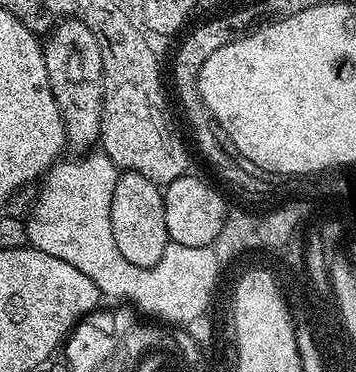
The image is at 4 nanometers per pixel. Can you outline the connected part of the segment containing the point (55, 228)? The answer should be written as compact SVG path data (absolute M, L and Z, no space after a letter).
M89 151L74 157L77 157L74 161L54 161L48 173L44 174L36 200L25 221L29 245L47 255L55 255L55 259L63 259L63 263L71 263L71 267L79 267L79 271L90 277L106 298L118 297L118 302L128 303L146 318L170 326L179 326L187 319L197 319L205 308L206 300L210 299L210 286L215 284L214 252L205 252L203 247L183 247L169 243L156 268L144 269L129 263L119 253L119 248L112 239L111 199L118 178L113 160L103 151Z

